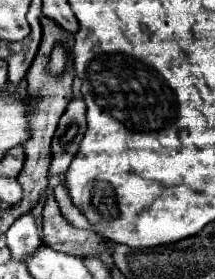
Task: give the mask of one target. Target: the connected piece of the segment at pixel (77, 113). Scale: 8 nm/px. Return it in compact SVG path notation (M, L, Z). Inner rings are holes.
M71 100L59 120L57 130L55 130L55 138L51 144L49 176L61 176L67 172L67 166L71 164L71 158L79 150L79 142L83 140L85 130L87 130L85 102Z

